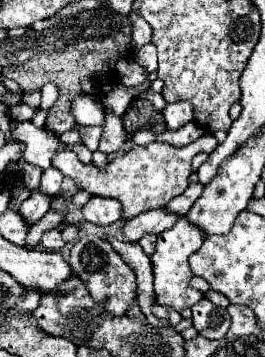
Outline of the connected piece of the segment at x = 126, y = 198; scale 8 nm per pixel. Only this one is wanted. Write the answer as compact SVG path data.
M211 133L201 135L197 141L193 141L187 147L181 147L181 149L167 145L167 143L149 143L145 147L135 147L131 151L117 155L107 165L105 171L99 171L93 163L83 165L71 149L59 147L51 159L51 165L55 169L59 169L65 177L71 177L77 185L81 185L81 189L85 189L93 195L99 195L99 197L113 197L113 199L121 201L123 217L133 219L135 215L149 211L149 209L163 207L173 197L181 195L185 191L185 187L189 185L191 159L197 153L211 153L215 147L217 147L217 139Z

